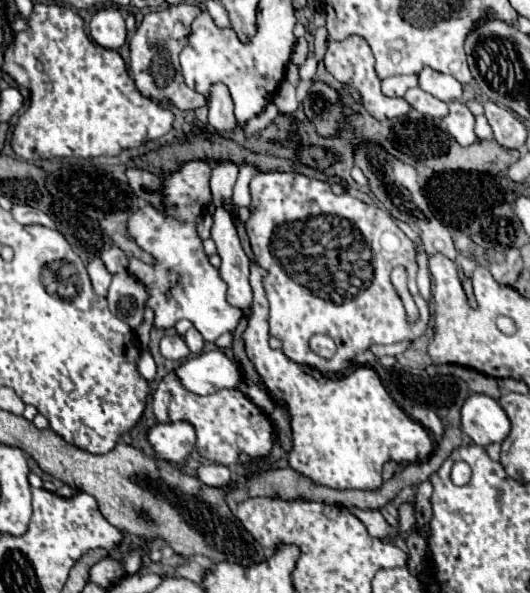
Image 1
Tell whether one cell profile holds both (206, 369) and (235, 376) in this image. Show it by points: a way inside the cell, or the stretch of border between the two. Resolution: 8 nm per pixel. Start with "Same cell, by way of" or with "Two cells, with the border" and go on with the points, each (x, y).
Same cell, by way of (204, 372)

